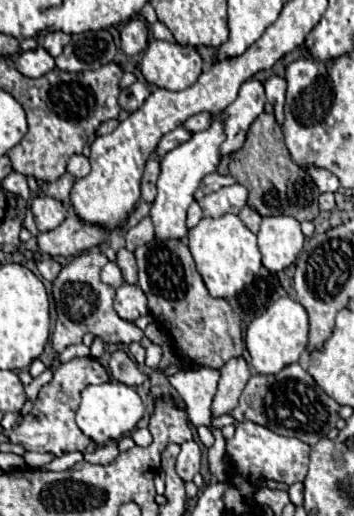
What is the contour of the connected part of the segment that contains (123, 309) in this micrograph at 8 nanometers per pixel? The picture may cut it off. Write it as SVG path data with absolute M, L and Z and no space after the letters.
M123 284L121 288L117 288L113 304L115 304L115 312L129 322L135 322L139 316L147 314L147 300L139 286Z

